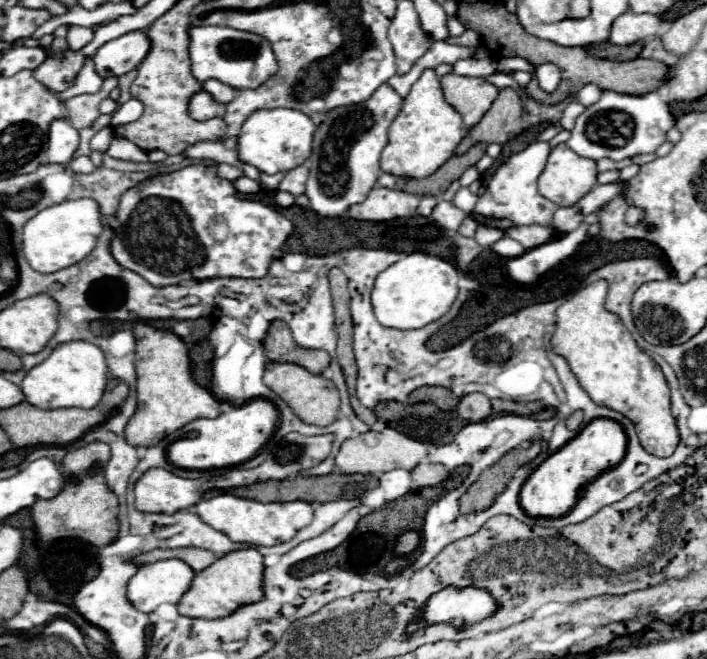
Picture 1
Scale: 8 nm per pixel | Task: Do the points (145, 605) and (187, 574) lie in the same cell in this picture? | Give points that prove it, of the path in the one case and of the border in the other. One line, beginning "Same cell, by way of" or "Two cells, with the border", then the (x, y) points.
Same cell, by way of (163, 587)

